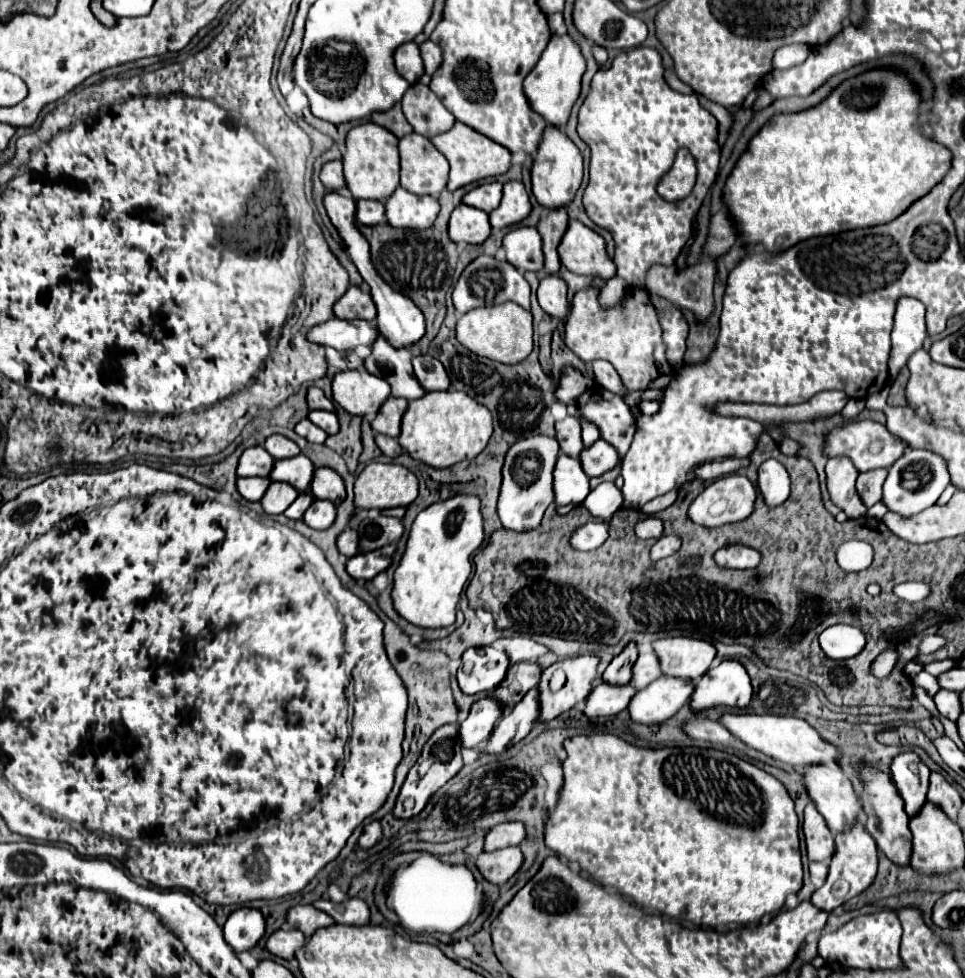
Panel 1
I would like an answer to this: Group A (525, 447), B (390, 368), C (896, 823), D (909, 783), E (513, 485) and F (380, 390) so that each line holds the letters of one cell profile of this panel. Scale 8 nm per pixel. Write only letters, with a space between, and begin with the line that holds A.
A E
B
C
D
F

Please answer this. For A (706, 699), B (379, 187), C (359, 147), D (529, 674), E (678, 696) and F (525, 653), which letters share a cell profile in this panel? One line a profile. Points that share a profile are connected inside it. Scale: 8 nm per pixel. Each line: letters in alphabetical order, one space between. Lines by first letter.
A
B C
D
E
F

